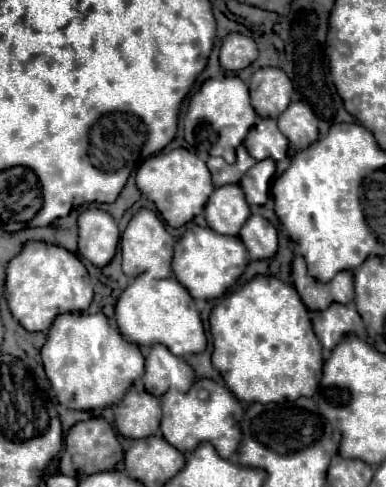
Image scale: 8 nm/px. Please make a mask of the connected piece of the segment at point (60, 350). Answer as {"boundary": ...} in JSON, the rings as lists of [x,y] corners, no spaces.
{"boundary":[[[103,313],[57,315],[47,331],[47,343],[41,349],[41,359],[59,403],[67,409],[81,411],[109,407],[121,401],[133,381],[141,377],[145,363],[141,349],[127,341]]]}

